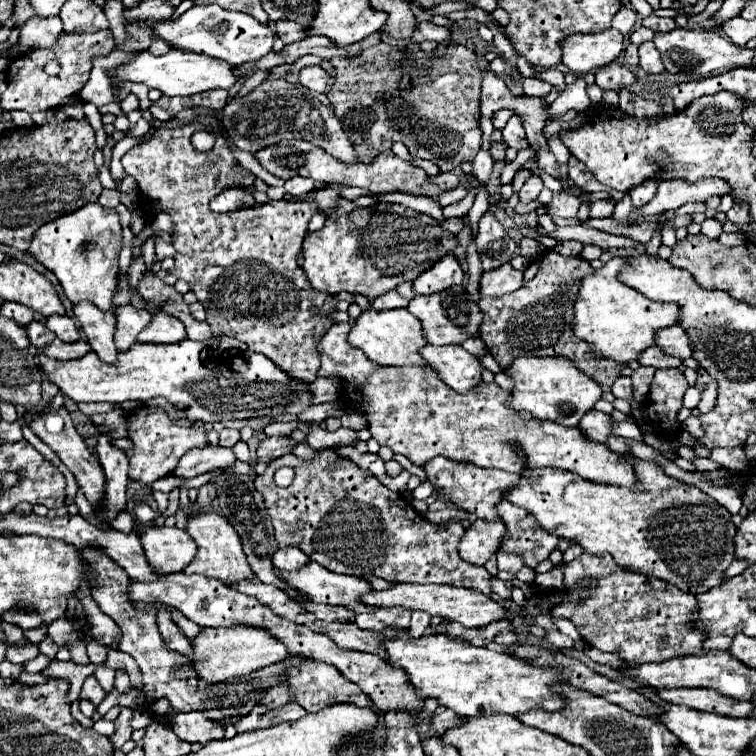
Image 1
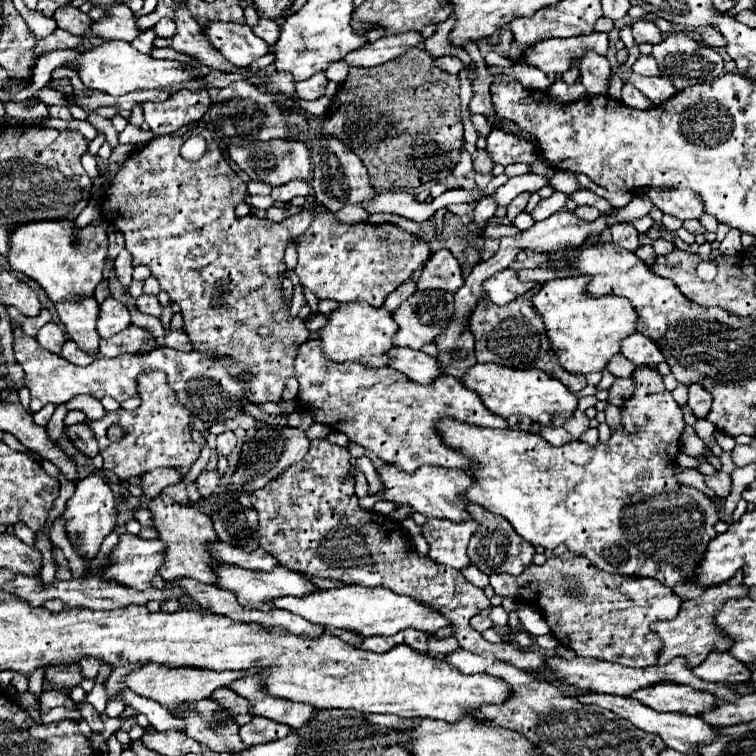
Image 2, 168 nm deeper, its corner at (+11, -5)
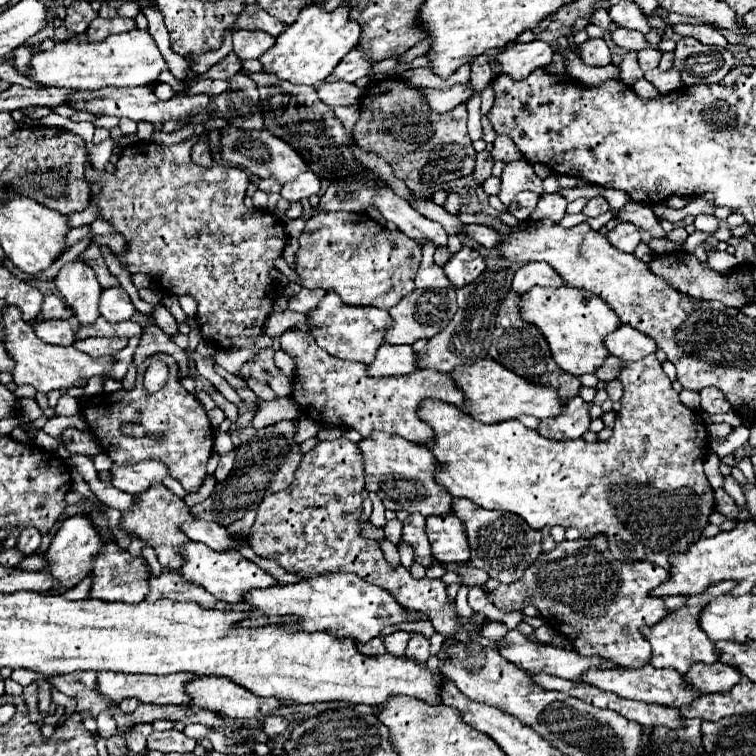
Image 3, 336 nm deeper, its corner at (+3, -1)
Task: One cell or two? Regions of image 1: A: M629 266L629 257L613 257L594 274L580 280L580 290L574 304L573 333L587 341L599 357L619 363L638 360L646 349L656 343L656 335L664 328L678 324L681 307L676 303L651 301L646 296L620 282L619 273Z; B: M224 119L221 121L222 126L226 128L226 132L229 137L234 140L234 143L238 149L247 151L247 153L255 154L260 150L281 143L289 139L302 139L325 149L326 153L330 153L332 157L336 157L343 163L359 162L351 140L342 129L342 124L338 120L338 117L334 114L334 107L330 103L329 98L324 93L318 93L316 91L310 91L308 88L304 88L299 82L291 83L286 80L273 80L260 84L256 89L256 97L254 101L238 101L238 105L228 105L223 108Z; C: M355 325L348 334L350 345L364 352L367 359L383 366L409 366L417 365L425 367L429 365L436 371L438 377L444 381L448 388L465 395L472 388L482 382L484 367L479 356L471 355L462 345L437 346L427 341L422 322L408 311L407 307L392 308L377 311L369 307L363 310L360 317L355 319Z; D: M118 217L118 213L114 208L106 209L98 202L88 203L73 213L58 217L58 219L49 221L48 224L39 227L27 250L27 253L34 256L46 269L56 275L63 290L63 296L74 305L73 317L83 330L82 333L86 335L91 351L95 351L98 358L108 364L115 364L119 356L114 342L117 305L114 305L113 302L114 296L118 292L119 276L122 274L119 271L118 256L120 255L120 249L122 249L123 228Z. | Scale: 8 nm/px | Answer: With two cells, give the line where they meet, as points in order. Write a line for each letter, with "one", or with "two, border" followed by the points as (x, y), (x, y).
A: one
B: one
C: two, border (428, 344), (419, 351), (419, 354), (428, 364)
D: two, border (74, 305), (77, 302), (89, 300), (97, 308), (114, 313)

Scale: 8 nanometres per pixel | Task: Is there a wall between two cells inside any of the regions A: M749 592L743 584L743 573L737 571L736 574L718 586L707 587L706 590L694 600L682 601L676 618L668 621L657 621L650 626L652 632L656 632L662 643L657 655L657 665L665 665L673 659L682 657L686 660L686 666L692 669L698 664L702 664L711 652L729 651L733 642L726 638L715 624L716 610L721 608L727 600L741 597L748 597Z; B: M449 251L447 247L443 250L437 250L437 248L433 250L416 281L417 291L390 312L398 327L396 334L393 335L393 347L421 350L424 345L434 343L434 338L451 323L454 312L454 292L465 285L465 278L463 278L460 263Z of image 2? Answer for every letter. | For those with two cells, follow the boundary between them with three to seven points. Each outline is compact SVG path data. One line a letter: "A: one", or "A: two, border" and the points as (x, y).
A: one
B: two, border (417, 289), (436, 288), (453, 293)

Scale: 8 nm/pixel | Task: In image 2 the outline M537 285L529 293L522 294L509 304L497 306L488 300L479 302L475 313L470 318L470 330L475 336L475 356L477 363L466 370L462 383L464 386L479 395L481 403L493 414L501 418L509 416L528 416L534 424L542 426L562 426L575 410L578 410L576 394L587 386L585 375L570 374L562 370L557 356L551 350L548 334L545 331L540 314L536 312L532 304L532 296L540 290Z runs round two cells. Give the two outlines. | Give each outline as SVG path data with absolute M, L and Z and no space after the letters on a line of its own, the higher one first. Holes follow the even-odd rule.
M537 285L529 293L522 294L509 304L497 306L488 300L479 302L475 313L470 318L470 330L475 336L475 356L477 363L495 363L510 369L539 369L543 370L555 381L561 382L566 389L576 395L587 386L585 375L570 374L562 370L557 356L551 350L548 334L545 331L540 314L532 304L532 296L540 290Z
M475 363L465 371L462 383L479 395L481 403L489 412L505 419L518 414L528 416L540 427L562 426L578 410L577 396L539 369L510 369L495 363Z

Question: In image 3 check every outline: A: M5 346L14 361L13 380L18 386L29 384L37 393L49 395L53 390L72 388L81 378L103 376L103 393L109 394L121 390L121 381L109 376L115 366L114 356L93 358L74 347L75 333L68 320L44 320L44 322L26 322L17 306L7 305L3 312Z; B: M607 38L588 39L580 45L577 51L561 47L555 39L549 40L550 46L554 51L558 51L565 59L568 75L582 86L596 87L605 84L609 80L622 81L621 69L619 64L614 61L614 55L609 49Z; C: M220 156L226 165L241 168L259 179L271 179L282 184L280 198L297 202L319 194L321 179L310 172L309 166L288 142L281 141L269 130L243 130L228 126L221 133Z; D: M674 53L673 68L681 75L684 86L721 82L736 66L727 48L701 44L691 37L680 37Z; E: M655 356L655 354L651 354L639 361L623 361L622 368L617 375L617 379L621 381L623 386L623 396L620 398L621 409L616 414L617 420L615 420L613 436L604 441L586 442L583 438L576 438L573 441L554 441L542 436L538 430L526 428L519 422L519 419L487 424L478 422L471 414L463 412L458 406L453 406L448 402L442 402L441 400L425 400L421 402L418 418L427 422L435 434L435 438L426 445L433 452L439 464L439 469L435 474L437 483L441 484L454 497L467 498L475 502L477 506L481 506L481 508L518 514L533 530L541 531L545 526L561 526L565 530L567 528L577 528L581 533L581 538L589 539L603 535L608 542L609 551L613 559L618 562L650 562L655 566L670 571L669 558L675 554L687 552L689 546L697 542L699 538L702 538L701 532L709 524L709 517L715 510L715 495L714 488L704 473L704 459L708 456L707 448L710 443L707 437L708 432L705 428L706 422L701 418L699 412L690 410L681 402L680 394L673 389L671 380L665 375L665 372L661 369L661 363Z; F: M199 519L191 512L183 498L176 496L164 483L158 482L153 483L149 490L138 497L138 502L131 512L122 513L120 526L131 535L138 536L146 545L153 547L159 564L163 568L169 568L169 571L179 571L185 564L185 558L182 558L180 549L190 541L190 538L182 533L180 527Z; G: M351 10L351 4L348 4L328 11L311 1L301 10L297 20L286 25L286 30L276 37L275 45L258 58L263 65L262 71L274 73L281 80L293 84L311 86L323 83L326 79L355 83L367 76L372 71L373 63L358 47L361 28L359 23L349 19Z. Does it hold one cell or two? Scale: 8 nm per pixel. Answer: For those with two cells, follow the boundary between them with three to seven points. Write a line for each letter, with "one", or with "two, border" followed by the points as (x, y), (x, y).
A: two, border (33, 322), (31, 324), (32, 329), (43, 341), (56, 345), (72, 345)
B: two, border (577, 51), (580, 59), (586, 65), (607, 65), (613, 61)
C: two, border (309, 171), (302, 171), (282, 185)
D: one
E: one
F: one
G: two, border (357, 47), (353, 47), (340, 60), (328, 75), (328, 78)

